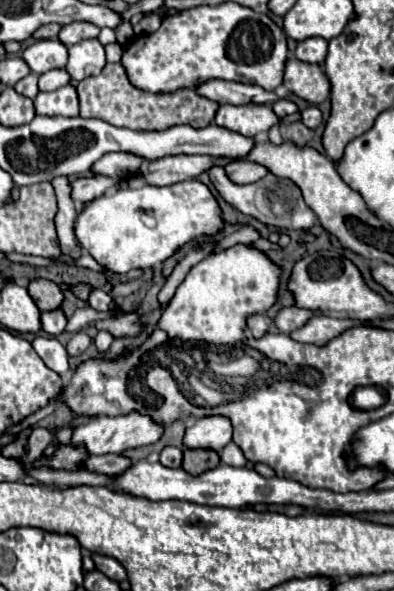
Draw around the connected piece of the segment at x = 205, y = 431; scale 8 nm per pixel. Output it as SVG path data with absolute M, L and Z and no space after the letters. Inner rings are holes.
M206 416L196 420L194 426L186 428L184 446L190 450L210 448L220 452L232 440L232 424L224 416Z

